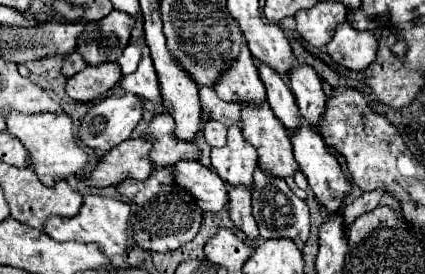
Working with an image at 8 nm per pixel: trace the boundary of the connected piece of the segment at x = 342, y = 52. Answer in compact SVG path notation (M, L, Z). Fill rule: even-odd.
M349 22L339 24L333 40L327 44L327 54L339 66L349 70L365 70L377 54L377 38L373 32L359 32Z

